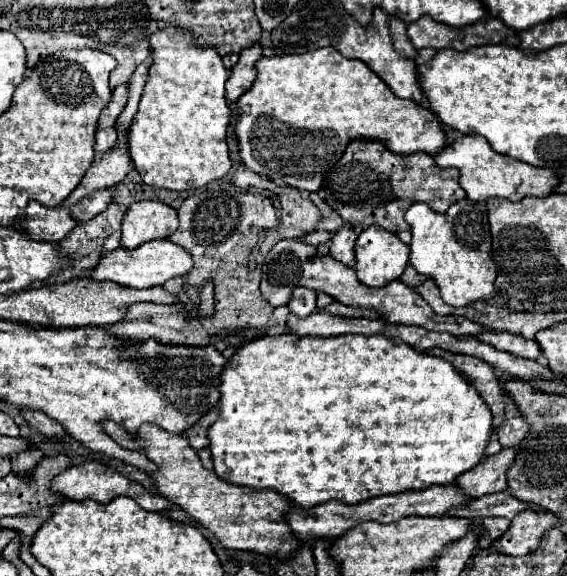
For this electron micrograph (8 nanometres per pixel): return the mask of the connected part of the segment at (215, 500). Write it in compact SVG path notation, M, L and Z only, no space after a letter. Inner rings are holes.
M102 422L104 432L112 436L122 448L126 450L144 450L148 460L158 466L154 474L150 474L152 484L156 490L196 518L202 526L216 534L224 548L232 550L252 550L266 556L278 556L280 560L294 554L300 542L292 536L290 528L286 526L284 512L290 508L286 496L274 490L252 490L246 486L236 486L218 478L212 470L206 470L196 450L188 446L188 438L182 434L170 434L164 428L154 424L142 424L136 436L130 436L120 424L116 422ZM174 448L174 450L172 450Z

